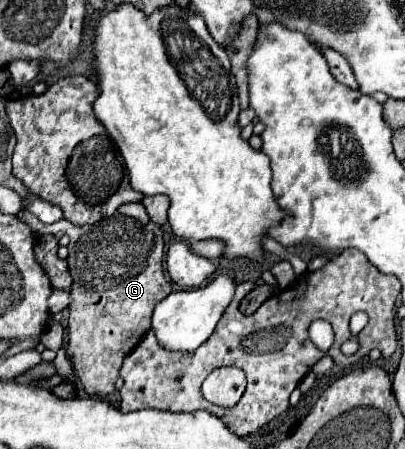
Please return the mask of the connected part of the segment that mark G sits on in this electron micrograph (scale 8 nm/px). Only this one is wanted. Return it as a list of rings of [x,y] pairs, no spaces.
[[[29,211],[18,213],[17,217],[28,224],[36,237],[46,234],[66,233],[70,237],[68,243],[68,267],[74,279],[72,285],[72,305],[70,305],[70,319],[68,319],[68,359],[74,365],[76,375],[82,381],[82,387],[88,395],[110,395],[114,393],[114,385],[118,379],[120,365],[124,357],[146,337],[150,331],[150,317],[154,305],[172,293],[172,283],[164,275],[164,237],[158,225],[148,223],[142,225],[130,217],[122,217],[114,213],[108,219],[102,219],[94,225],[70,225],[70,221],[62,219],[58,223],[44,224]]]

